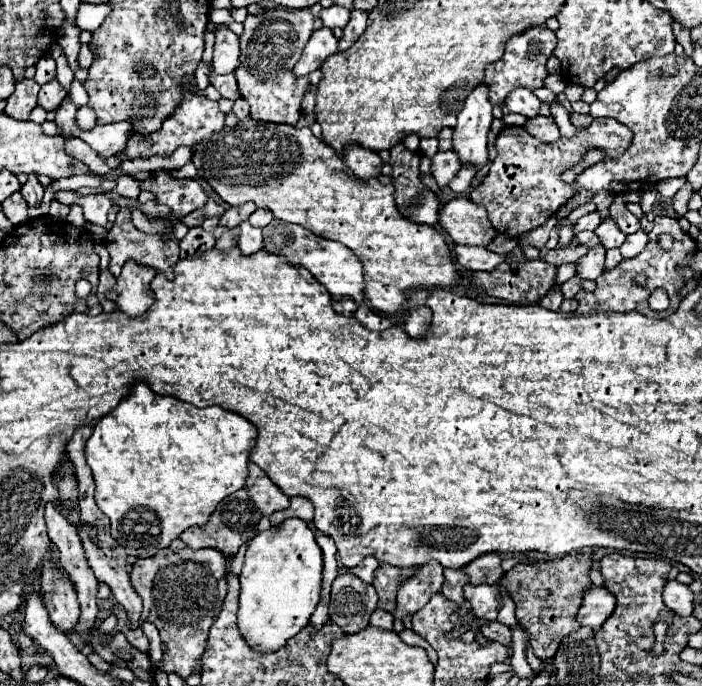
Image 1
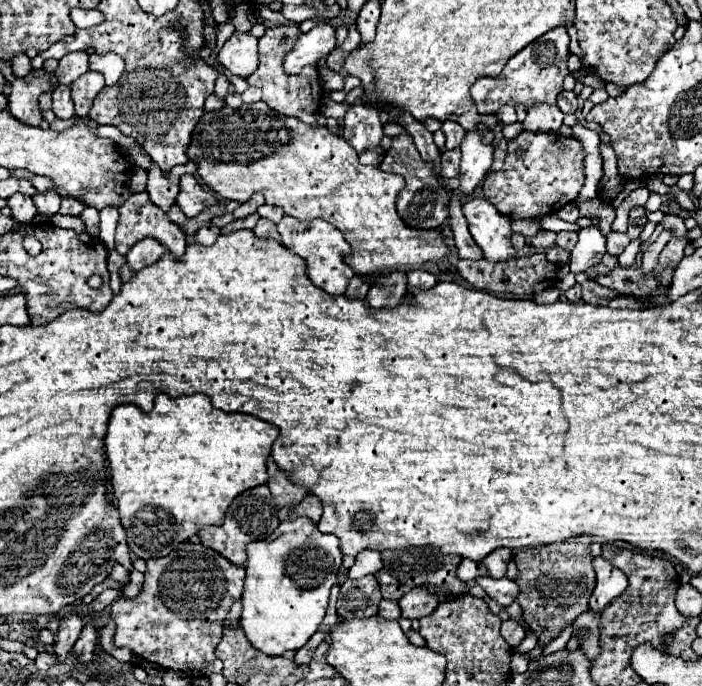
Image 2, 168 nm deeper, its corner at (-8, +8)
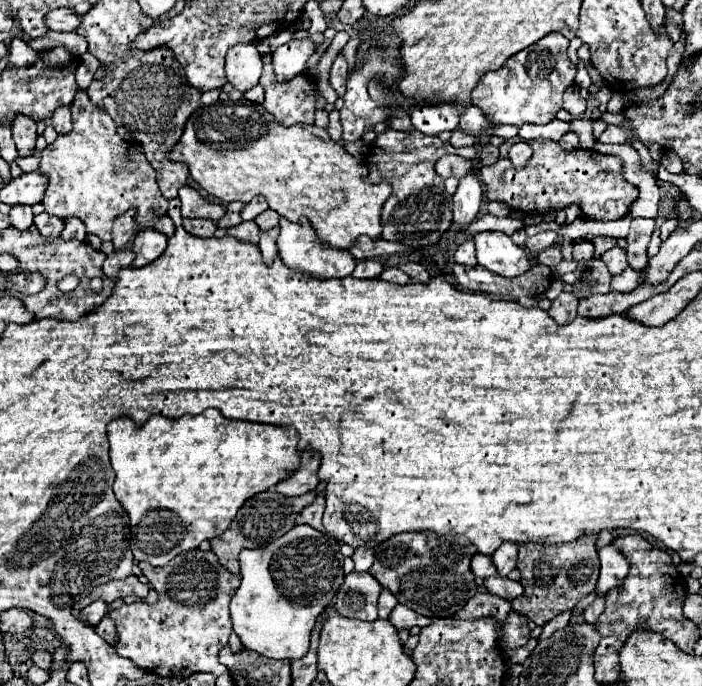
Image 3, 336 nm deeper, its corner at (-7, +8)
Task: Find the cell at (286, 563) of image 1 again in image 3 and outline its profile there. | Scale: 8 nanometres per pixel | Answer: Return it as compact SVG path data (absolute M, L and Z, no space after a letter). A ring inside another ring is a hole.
M296 525L286 535L274 543L260 549L244 549L240 553L240 579L242 585L230 601L232 629L240 637L242 645L270 659L300 659L308 653L310 633L318 615L332 603L336 591L340 589L344 573L344 555L334 537L312 529L310 525Z

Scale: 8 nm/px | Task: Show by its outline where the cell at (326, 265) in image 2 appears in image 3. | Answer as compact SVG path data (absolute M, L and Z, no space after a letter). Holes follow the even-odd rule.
M280 217L280 237L278 237L278 255L284 261L286 267L292 269L300 269L312 277L320 277L320 279L342 279L352 275L354 267L356 267L356 259L352 257L352 253L340 253L340 249L332 249L328 245L324 245L320 239L312 241L312 235L304 235L304 227L298 223L290 223L288 219Z

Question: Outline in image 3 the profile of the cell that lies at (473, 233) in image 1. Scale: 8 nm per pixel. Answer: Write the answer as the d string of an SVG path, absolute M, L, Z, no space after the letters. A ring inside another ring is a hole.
M478 233L474 235L474 243L478 265L496 275L518 277L530 269L526 251L504 233Z

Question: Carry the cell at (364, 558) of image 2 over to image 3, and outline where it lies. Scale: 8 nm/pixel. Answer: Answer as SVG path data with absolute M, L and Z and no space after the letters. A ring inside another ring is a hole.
M358 547L356 553L352 555L354 569L356 569L356 571L368 571L370 565L372 565L372 559L374 559L374 551L372 551L372 549L368 549L368 547Z

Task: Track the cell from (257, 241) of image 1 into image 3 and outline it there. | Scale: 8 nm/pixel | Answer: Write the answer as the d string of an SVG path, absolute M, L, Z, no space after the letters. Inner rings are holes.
M278 227L260 233L260 245L258 245L258 247L260 247L260 251L262 251L262 257L264 257L264 263L266 263L266 265L272 265L272 261L274 261L276 255L278 255L278 249L276 249L278 233L280 233Z

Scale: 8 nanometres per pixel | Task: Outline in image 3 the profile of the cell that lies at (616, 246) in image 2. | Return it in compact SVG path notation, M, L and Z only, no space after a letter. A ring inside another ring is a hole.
M614 247L614 249L610 249L608 253L604 253L604 255L602 255L602 261L608 265L610 275L620 275L620 273L628 267L628 263L626 263L626 253L624 253L620 247Z

